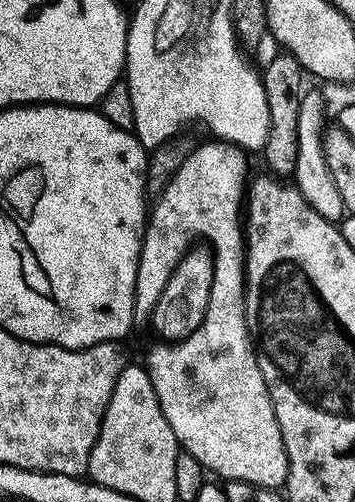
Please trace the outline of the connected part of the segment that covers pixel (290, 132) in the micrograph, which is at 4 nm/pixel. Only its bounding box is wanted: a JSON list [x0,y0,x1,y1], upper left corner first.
[262,51,306,179]

